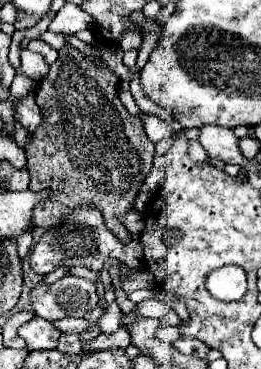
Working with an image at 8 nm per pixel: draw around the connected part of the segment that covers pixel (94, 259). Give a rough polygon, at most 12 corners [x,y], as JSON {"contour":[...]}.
{"contour":[[91,204],[37,240],[37,274],[59,266],[101,270],[109,259],[144,262],[139,239],[123,243]]}

